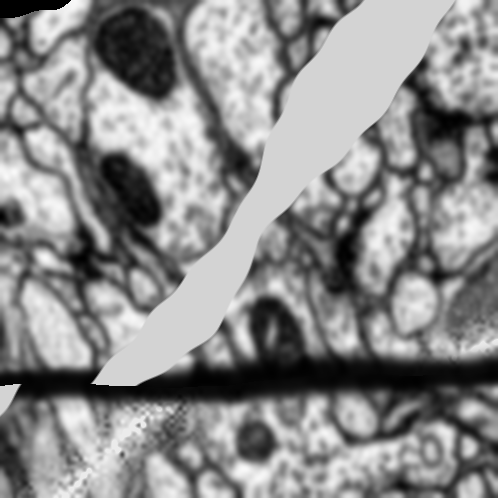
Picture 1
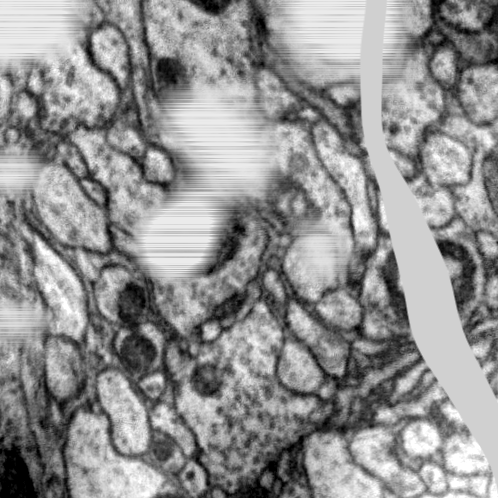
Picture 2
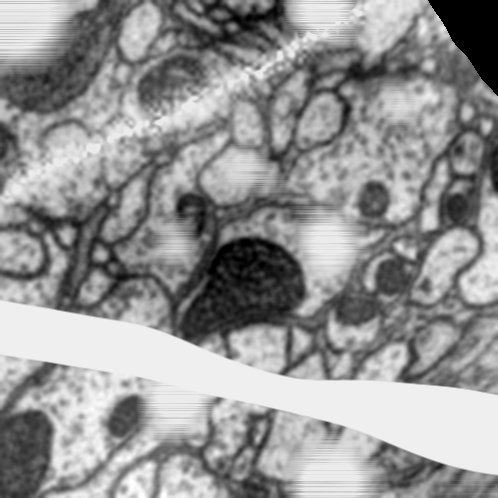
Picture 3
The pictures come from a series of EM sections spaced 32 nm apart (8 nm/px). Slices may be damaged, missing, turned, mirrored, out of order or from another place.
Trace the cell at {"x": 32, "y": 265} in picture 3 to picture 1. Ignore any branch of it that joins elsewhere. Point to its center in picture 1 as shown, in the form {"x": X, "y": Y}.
{"x": 355, "y": 165}

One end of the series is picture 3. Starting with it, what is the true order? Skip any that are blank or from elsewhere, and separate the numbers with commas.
3, 2, 1

